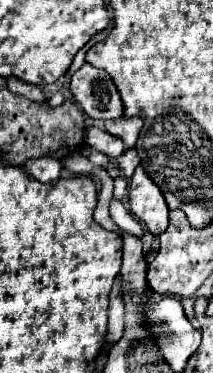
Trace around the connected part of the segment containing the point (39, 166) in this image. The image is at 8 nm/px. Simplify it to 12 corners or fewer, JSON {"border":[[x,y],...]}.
{"border":[[30,159],[24,169],[42,183],[56,181],[58,159]]}

